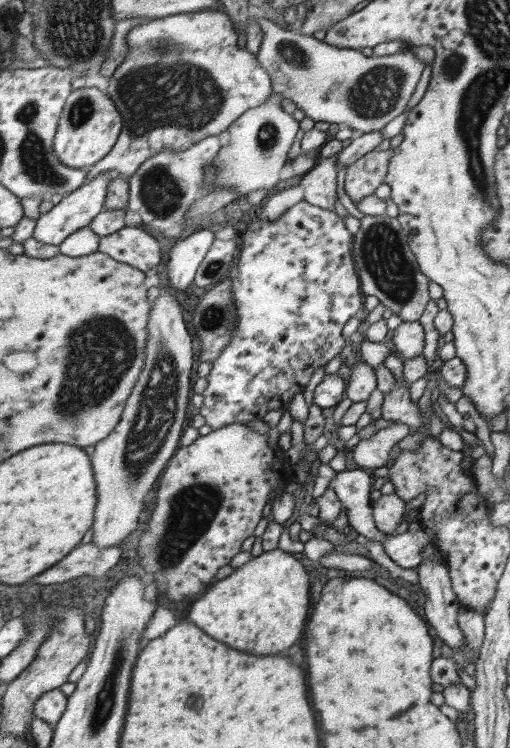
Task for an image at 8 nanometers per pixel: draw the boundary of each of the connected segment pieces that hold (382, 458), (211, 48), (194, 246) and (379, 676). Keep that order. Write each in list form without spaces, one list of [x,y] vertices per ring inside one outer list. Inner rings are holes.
[[[396,420],[388,428],[380,429],[374,436],[361,440],[354,448],[352,460],[358,468],[372,471],[388,463],[390,450],[399,440],[411,433],[410,428]]]
[[[202,9],[160,17],[127,32],[128,52],[113,73],[107,92],[123,116],[122,132],[112,150],[88,168],[88,181],[109,171],[131,178],[155,154],[165,149],[186,150],[208,136],[222,136],[246,110],[268,101],[273,92],[270,76],[253,52],[238,45],[232,25],[226,12]]]
[[[202,228],[170,249],[168,280],[170,286],[180,292],[178,294],[189,292],[196,271],[214,241],[214,232]]]
[[[332,578],[326,582],[320,600],[314,604],[310,612],[310,638],[308,638],[308,624],[304,632],[306,640],[306,674],[308,674],[308,690],[312,698],[312,706],[318,712],[320,726],[326,732],[342,732],[342,730],[358,730],[360,726],[366,726],[360,722],[358,716],[364,712],[364,706],[382,702],[394,704],[396,702],[396,714],[402,710],[408,710],[410,706],[418,702],[428,702],[432,694],[432,680],[430,677],[430,664],[432,662],[432,636],[422,620],[410,604],[399,595],[388,592],[384,586],[380,586],[366,578]]]

